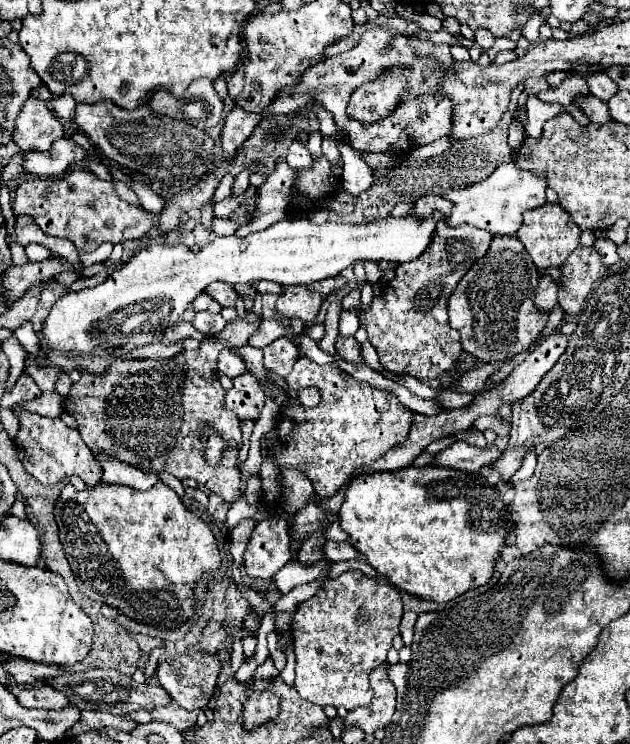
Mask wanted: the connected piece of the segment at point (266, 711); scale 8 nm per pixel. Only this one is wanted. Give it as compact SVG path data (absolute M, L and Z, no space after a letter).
M256 692L254 698L250 698L244 704L244 728L256 728L272 716L278 714L278 696L272 692Z

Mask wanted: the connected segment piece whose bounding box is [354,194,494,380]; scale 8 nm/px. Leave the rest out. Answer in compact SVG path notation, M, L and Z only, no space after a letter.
M440 194L420 196L416 200L412 214L418 220L428 218L434 212L442 212L430 246L416 260L396 266L394 278L382 286L380 296L372 298L366 310L362 310L362 306L354 308L360 324L366 326L368 340L376 348L382 368L388 372L408 374L418 380L432 380L454 368L456 360L462 356L460 334L448 324L446 304L458 280L462 280L468 268L490 248L494 236L474 226L448 226L446 218L450 216L450 208L450 202L446 202Z

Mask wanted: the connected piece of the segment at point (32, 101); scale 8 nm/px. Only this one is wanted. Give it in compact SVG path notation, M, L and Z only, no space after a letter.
M28 98L16 118L14 142L24 150L48 150L52 142L64 136L64 126L54 118L48 106L38 98Z

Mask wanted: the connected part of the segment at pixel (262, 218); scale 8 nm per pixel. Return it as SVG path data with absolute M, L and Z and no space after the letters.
M284 158L276 160L274 172L266 178L266 182L258 188L258 210L250 224L244 224L236 230L238 237L248 236L250 232L268 228L270 224L288 216L290 206L290 188L294 184L296 172L286 164Z

